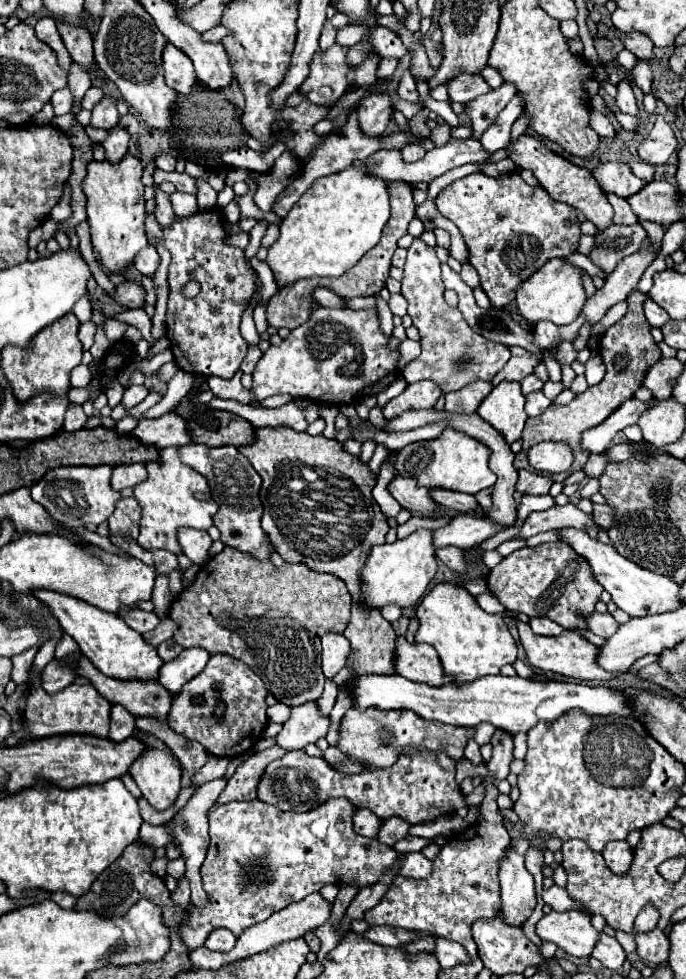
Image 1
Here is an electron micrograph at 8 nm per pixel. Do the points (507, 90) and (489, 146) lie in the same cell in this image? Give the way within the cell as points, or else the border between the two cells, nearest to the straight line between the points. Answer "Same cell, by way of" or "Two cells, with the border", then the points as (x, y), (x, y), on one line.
Two cells, with the border (480, 140), (483, 136), (483, 133), (497, 120), (499, 113), (509, 104), (509, 101), (511, 101), (511, 99), (517, 94)

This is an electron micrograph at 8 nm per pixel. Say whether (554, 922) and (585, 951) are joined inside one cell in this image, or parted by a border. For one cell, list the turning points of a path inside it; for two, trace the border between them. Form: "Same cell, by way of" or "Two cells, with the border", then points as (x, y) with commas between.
Same cell, by way of (576, 948)

